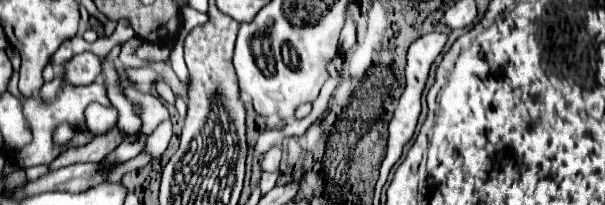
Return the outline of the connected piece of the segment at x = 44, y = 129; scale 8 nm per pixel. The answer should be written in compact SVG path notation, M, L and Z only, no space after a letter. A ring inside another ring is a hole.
M96 82L86 84L86 86L70 86L70 84L64 84L62 90L58 92L58 96L56 96L54 100L50 100L50 102L42 100L42 98L36 96L36 94L30 96L30 98L24 102L24 114L26 114L28 122L30 122L30 126L32 126L34 138L32 138L32 142L20 150L20 154L16 154L18 166L27 169L32 166L50 164L54 158L58 158L58 156L60 156L62 152L66 152L68 148L88 144L88 142L94 138L94 134L88 132L88 128L86 128L84 110L86 110L86 106L92 104L92 102L100 102L102 106L112 106L110 100L108 100L108 96L106 96L106 86L100 86L100 84L96 84ZM64 122L74 130L74 136L72 136L72 140L70 140L68 144L58 146L58 144L54 144L54 130L56 130L60 124L64 124Z

